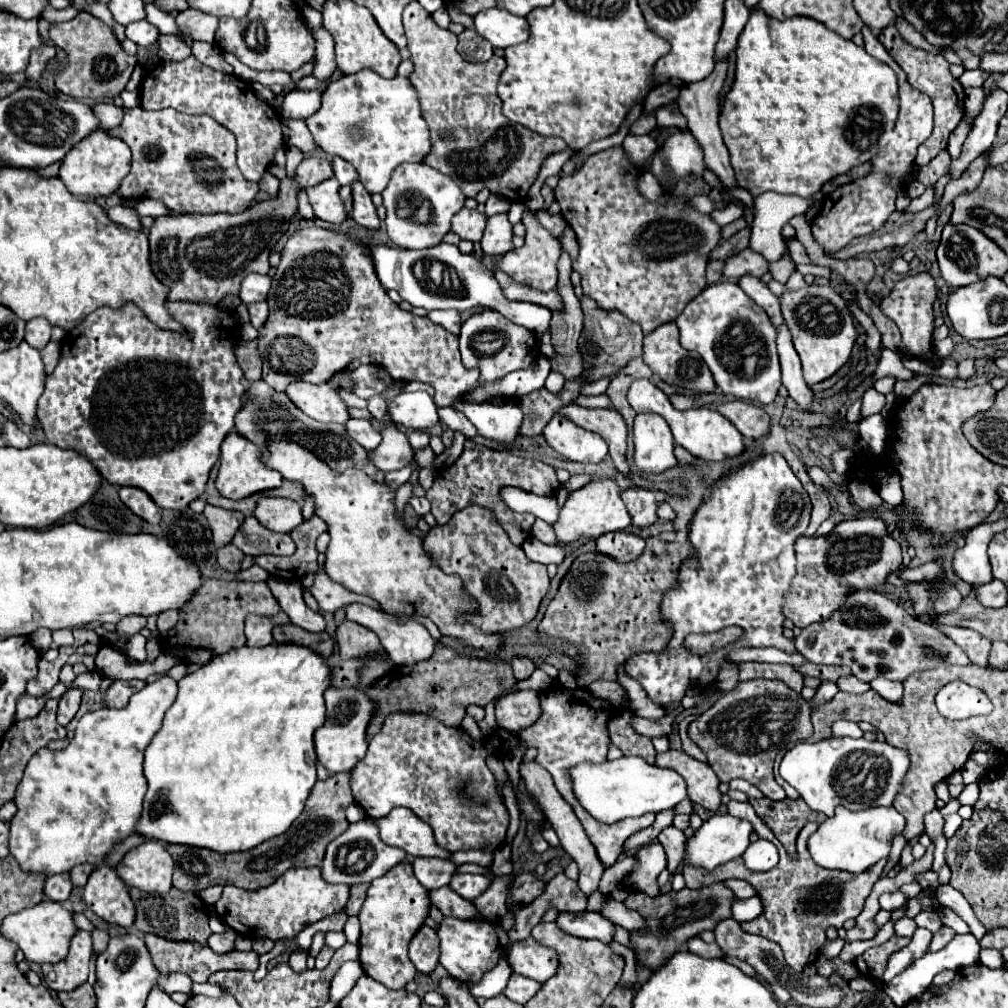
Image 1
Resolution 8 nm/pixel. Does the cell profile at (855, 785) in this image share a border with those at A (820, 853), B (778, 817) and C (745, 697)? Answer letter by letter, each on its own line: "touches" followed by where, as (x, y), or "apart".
A: touches (857, 810)
B: touches (811, 808)
C: touches (797, 742)

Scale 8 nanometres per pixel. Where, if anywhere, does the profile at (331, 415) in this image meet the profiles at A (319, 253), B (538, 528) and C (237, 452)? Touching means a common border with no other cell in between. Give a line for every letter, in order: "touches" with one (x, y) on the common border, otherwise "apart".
A: touches (306, 381)
B: apart
C: apart

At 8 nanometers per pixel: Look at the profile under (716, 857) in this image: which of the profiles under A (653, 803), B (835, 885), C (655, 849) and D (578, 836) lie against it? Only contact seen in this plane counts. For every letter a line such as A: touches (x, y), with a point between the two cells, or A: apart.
A: apart
B: touches (711, 870)
C: apart
D: apart

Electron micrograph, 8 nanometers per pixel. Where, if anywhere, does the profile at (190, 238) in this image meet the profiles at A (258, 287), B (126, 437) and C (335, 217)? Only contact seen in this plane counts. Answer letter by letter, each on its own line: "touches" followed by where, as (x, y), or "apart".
A: touches (245, 277)
B: touches (192, 300)
C: touches (319, 182)

